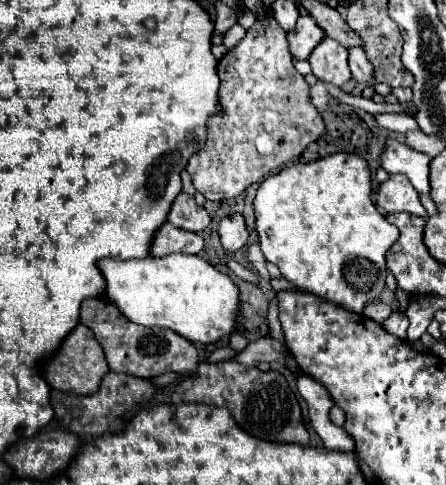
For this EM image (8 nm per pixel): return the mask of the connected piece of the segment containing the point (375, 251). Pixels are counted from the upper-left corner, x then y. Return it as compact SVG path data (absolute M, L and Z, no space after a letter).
M336 153L312 163L296 163L266 177L254 199L256 231L266 261L274 263L282 277L296 289L316 293L348 311L362 313L384 289L384 279L388 275L384 255L398 239L396 225L376 211L370 193L370 169L356 153Z

